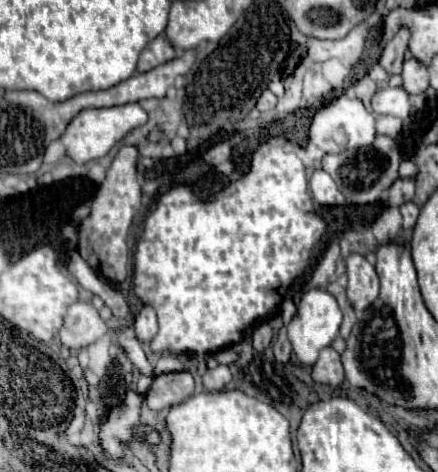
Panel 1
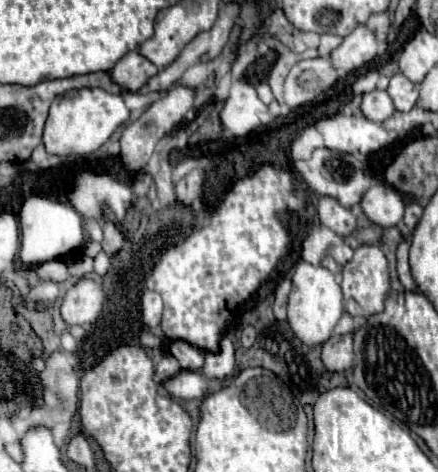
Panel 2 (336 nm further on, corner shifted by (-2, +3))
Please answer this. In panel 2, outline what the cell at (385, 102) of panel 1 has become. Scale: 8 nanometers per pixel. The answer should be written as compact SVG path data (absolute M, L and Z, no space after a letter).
M373 90L369 94L363 94L363 102L361 102L361 112L367 120L373 120L373 122L383 122L387 120L389 116L393 116L395 112L395 106L389 98L387 92L383 90Z

